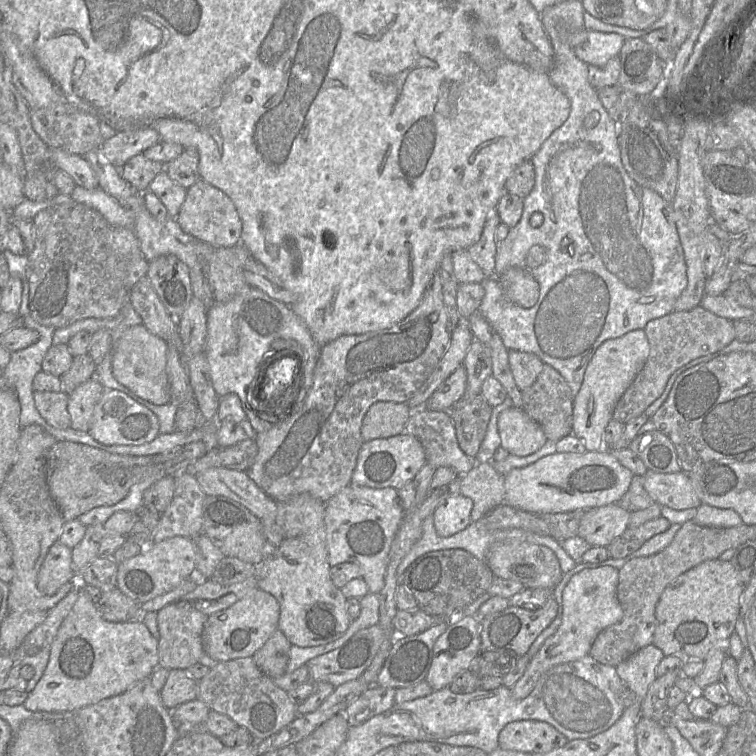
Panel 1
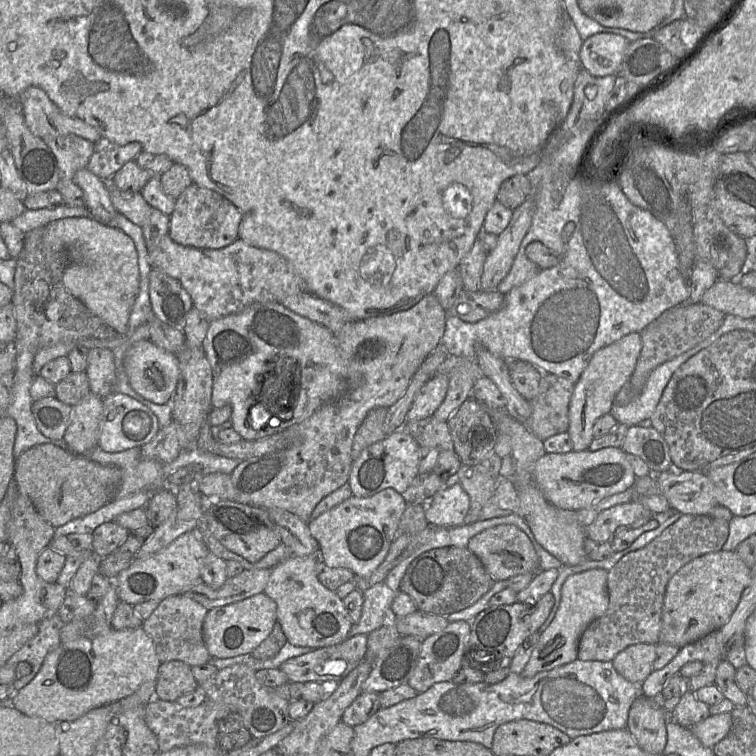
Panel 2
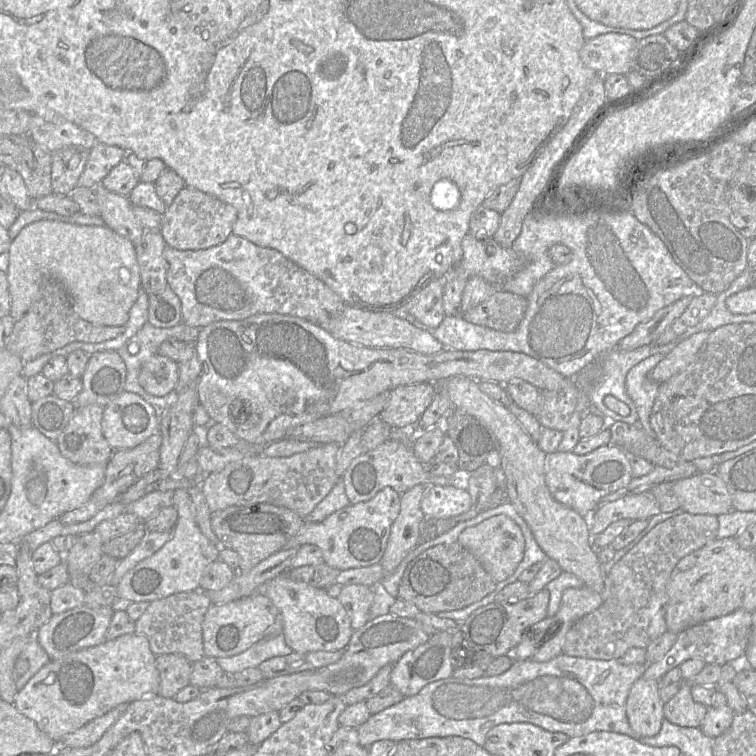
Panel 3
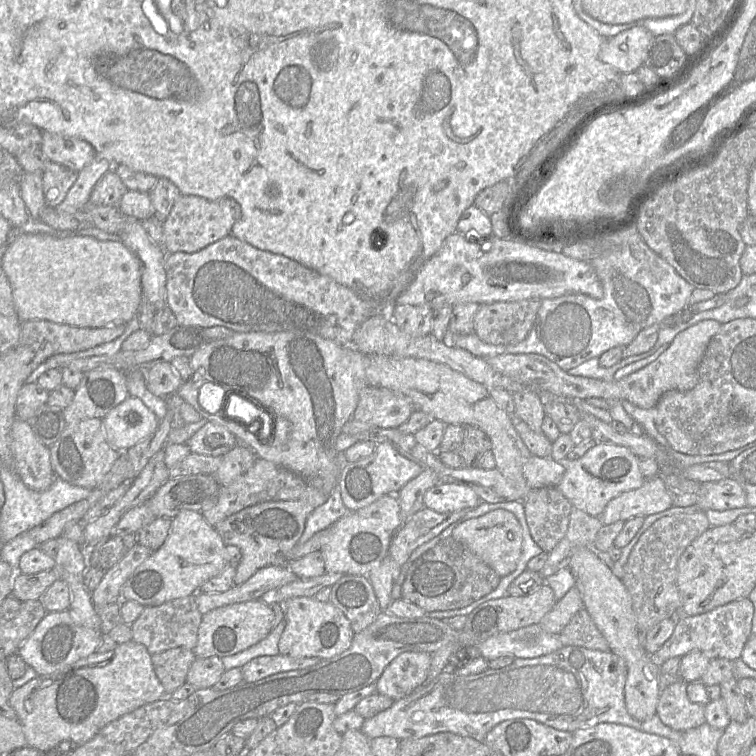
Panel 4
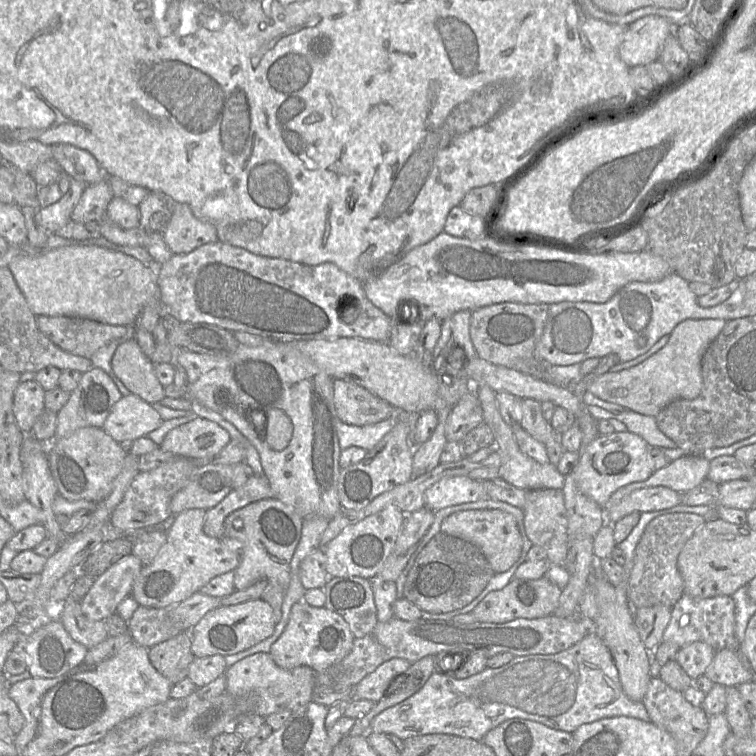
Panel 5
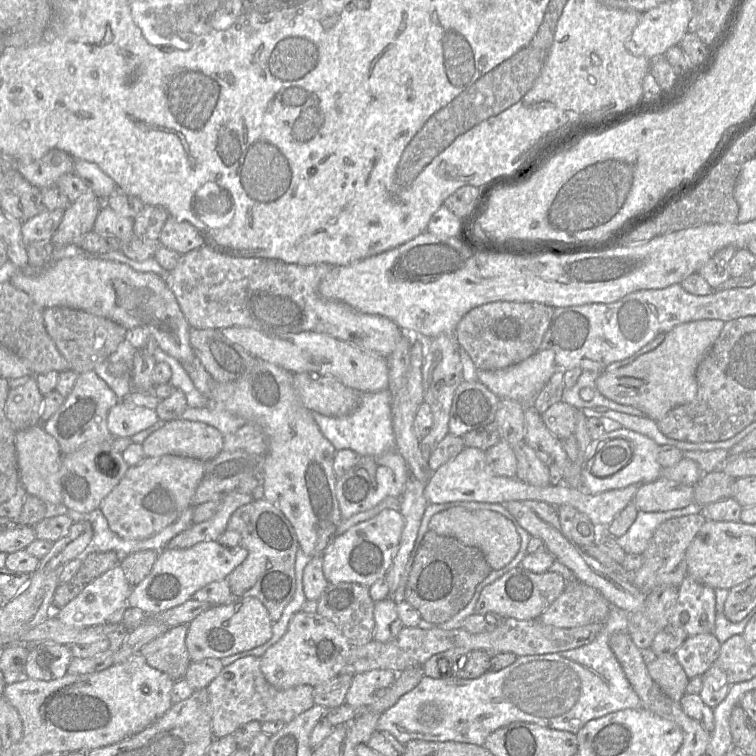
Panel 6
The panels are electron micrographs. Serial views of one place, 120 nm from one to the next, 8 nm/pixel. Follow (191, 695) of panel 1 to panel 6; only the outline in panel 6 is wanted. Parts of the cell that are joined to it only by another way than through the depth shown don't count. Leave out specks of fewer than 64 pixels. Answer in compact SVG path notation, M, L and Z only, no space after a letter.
M187 625L171 626L164 634L144 645L139 653L149 666L169 675L174 681L184 678L191 660L186 648Z

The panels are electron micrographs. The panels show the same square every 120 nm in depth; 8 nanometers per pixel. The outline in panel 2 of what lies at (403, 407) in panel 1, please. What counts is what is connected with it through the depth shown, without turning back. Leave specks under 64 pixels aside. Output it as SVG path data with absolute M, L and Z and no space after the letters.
M375 407L368 411L353 439L351 452L353 461L358 458L363 449L390 435L385 431L385 419L388 408Z

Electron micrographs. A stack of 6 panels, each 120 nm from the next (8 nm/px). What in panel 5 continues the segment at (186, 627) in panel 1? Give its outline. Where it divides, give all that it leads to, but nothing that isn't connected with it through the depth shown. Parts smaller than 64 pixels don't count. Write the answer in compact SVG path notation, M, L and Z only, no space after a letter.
M139 606L127 621L132 640L147 649L169 640L184 630L179 621L173 621L168 609Z

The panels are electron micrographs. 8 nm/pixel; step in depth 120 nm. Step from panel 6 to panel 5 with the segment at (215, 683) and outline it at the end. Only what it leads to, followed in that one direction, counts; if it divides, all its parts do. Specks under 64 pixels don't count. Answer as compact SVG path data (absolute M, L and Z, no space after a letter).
M259 652L239 660L228 667L226 677L226 692L234 696L257 694L258 703L255 714L264 718L284 710L297 711L312 701L315 687L315 671L308 666L298 666L293 669L279 667L269 653Z

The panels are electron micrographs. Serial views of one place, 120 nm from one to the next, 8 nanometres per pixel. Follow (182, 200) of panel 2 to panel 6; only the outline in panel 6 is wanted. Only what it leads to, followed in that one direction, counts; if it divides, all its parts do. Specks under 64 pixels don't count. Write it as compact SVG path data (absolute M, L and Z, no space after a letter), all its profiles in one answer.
M169 217L165 223L159 243L179 254L186 254L207 243L201 232L186 221L177 221Z

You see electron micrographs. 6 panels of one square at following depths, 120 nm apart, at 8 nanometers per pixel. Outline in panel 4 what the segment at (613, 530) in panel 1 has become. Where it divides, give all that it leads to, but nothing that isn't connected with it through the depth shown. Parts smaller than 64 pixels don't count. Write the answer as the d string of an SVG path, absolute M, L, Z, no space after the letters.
M661 475L647 478L644 484L612 499L599 517L603 525L663 512L673 507Z

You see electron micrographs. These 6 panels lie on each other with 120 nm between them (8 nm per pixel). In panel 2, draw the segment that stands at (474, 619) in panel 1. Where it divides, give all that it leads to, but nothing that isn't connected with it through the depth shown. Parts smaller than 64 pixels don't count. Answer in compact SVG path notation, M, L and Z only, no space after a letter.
M470 621L449 622L442 631L423 639L416 665L407 684L418 693L423 693L435 683L452 681L462 667L462 657L469 641L470 632Z

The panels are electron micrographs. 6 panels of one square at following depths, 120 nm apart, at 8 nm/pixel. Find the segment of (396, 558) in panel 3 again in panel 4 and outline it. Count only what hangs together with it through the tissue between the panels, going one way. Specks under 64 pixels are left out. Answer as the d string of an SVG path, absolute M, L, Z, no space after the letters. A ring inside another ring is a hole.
M423 469L415 478L408 481L397 493L401 509L402 524L413 514L424 508L425 492L438 483L436 474L429 469ZM388 554L367 576L373 587L382 611L387 611L392 602L392 589L402 566Z

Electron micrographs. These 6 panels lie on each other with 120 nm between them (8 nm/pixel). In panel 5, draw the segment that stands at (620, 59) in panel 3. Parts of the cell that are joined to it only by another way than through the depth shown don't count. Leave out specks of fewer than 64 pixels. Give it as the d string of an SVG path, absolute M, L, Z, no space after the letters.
M647 15L628 25L619 56L629 67L646 66L658 59L665 40L675 30L672 23L659 15Z

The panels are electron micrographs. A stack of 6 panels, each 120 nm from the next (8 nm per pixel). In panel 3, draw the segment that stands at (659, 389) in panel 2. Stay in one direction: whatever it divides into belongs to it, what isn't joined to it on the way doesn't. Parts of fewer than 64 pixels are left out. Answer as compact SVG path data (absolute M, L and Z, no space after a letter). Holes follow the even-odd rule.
M677 341L664 346L652 343L630 351L614 348L605 353L600 357L602 362L600 381L589 392L591 406L598 409L604 417L609 417L615 422L634 425L639 420L639 416L634 402L626 391L625 381L628 371L654 354L668 354L676 345ZM606 396L613 396L625 403L630 408L629 415L621 416L610 410L604 402Z

